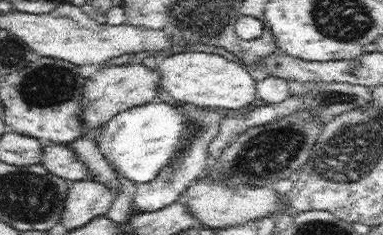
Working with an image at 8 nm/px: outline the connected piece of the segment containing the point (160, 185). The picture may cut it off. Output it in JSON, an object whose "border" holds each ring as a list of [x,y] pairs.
{"border":[[[175,102],[173,105],[180,105],[183,120],[186,122],[183,136],[180,138],[168,165],[165,165],[151,182],[136,183],[137,190],[134,196],[136,212],[161,210],[161,208],[173,204],[179,196],[186,193],[192,182],[205,175],[209,167],[207,148],[209,148],[209,142],[219,134],[221,120],[223,120],[223,116],[226,116],[226,111],[187,103]]]}

